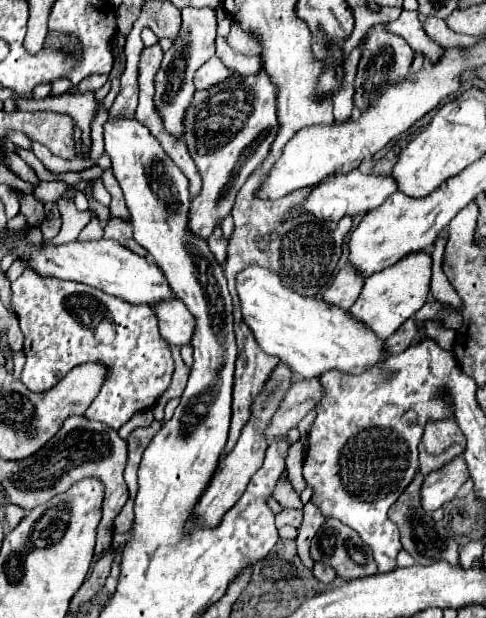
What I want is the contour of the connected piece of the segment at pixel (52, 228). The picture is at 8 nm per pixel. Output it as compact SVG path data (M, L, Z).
M48 219L48 221L44 221L44 223L40 225L40 229L42 229L44 239L48 241L48 239L56 237L56 233L60 231L60 219Z

